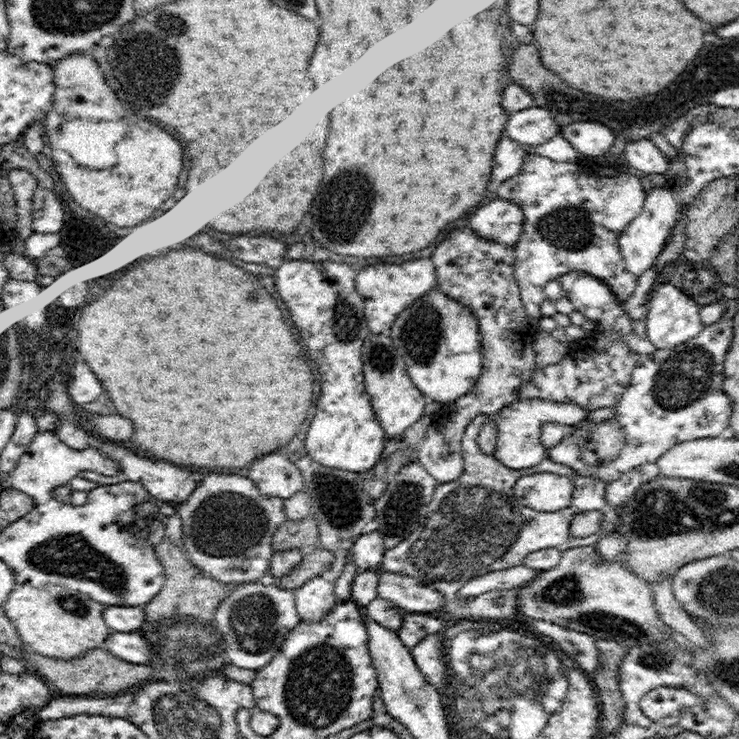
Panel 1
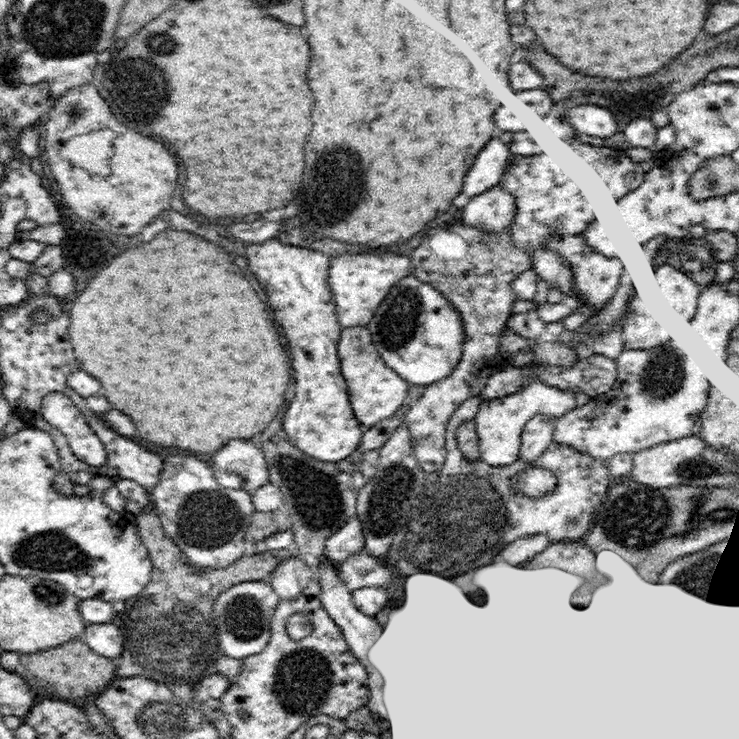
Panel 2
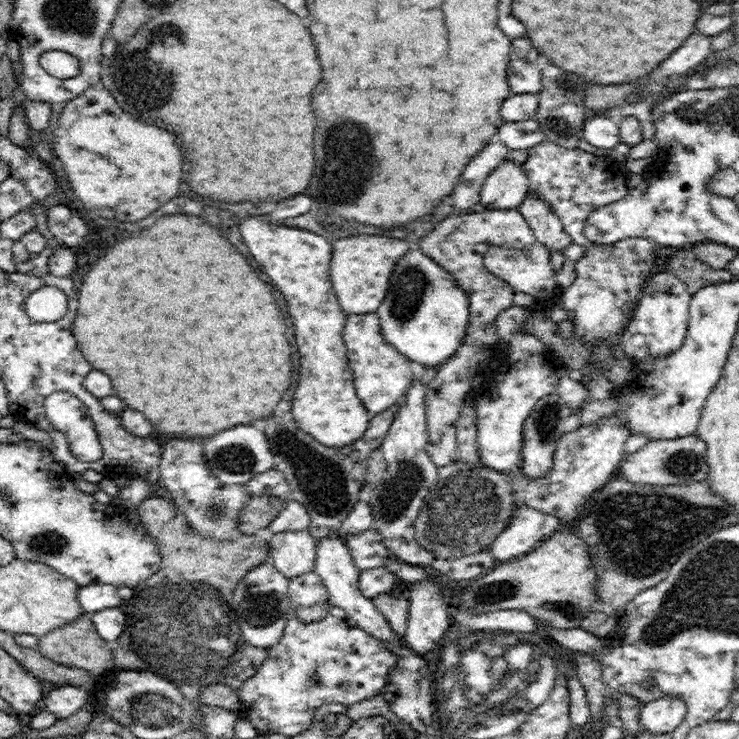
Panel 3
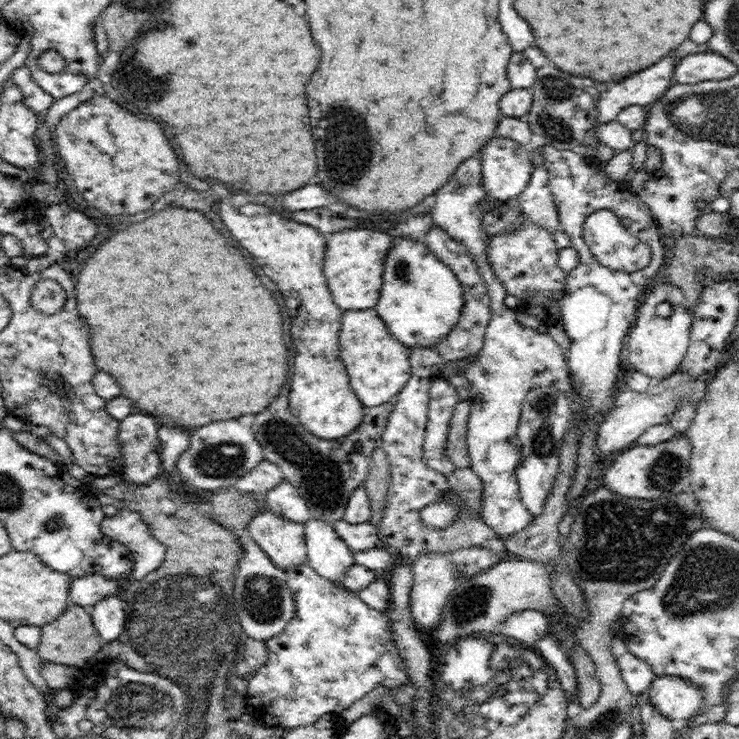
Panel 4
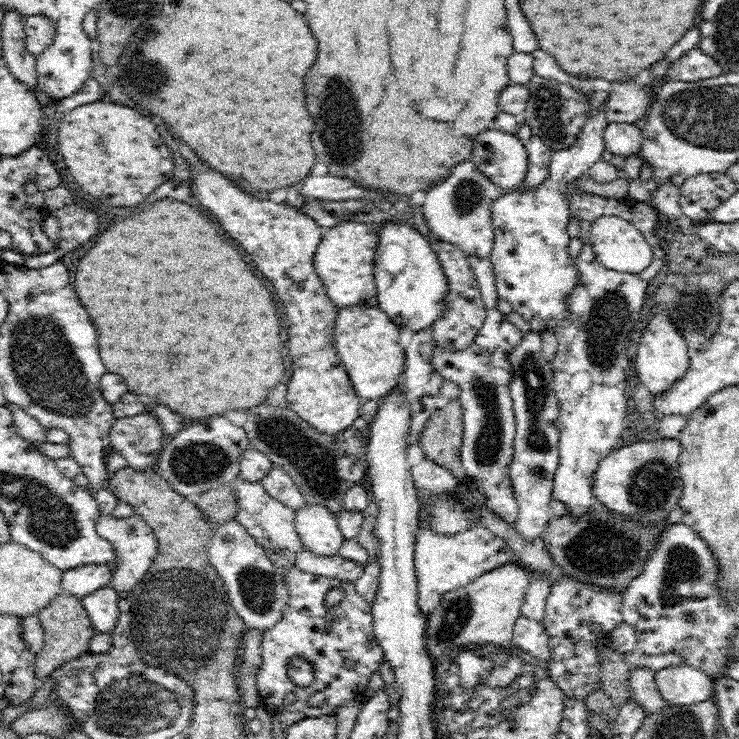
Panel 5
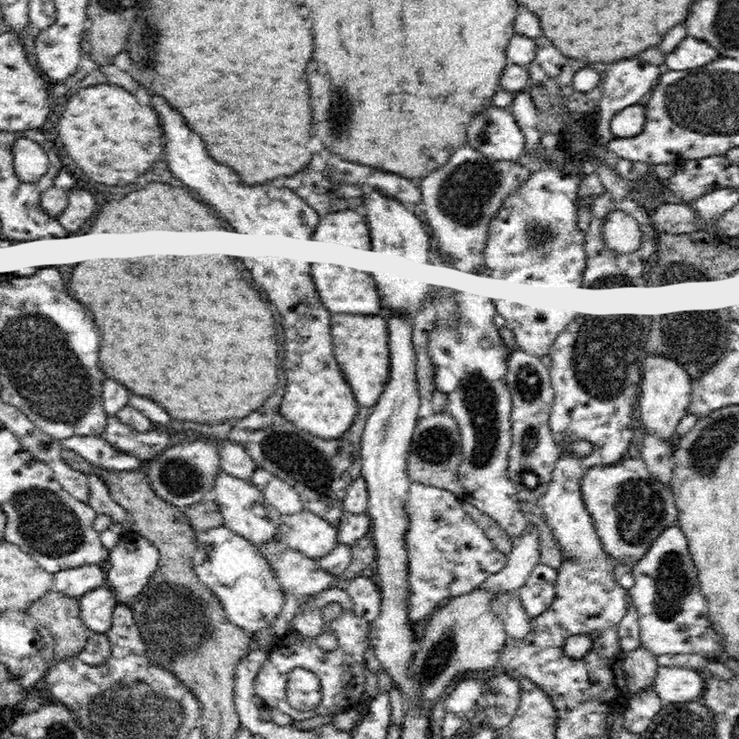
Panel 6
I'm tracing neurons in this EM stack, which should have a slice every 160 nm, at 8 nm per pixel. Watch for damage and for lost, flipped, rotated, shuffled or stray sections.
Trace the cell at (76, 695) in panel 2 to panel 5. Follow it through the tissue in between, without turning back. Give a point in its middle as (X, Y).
(68, 630)

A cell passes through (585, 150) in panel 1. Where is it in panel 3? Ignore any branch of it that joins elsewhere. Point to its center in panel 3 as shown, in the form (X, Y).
(602, 132)

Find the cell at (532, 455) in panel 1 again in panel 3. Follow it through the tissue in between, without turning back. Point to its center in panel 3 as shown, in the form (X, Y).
(533, 370)

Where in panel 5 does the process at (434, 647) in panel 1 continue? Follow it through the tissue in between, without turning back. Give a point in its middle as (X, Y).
(442, 563)

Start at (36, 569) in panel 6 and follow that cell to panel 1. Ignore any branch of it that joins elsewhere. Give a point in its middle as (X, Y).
(57, 623)

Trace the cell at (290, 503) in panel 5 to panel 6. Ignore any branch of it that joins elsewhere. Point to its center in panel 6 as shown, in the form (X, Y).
(283, 496)

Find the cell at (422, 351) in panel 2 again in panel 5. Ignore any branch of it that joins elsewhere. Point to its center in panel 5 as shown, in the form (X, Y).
(412, 290)

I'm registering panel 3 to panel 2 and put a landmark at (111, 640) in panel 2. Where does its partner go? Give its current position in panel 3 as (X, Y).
(121, 631)

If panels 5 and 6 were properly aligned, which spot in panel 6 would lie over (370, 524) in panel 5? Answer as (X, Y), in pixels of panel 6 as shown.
(369, 539)

